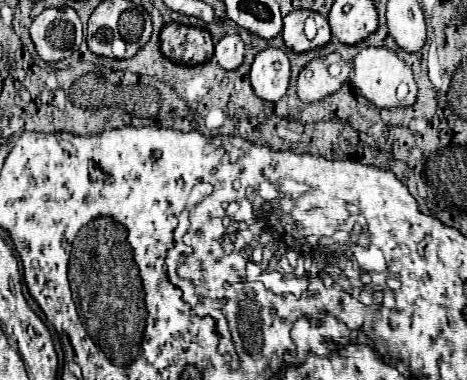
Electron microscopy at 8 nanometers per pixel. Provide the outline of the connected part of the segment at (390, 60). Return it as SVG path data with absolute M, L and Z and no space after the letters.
M367 47L355 55L351 83L363 93L367 101L371 101L379 109L411 107L417 101L417 83L411 69L393 51L385 47Z

